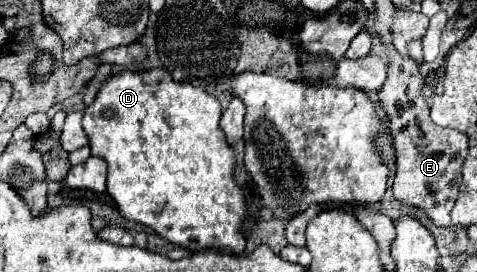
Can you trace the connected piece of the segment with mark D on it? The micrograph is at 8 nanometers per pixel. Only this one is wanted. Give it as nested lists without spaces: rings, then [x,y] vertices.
[[[128,70],[110,76],[96,100],[84,110],[82,126],[90,138],[92,156],[104,158],[108,164],[108,194],[126,220],[140,222],[164,240],[190,252],[206,248],[232,254],[244,252],[242,222],[246,218],[246,198],[234,180],[236,154],[218,126],[220,116],[220,102],[212,94],[192,84],[172,82],[166,70]]]

